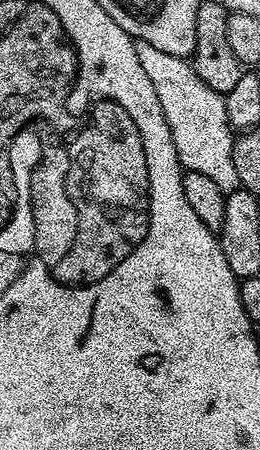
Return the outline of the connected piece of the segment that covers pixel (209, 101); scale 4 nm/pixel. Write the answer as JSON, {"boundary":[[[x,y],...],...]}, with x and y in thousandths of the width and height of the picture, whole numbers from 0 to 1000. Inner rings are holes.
{"boundary":[[[527,93],[527,122],[550,160],[596,193],[596,213],[627,240],[642,284],[658,284],[658,311],[700,371],[735,382],[769,382],[842,409],[858,424],[923,416],[915,384],[892,356],[892,320],[904,291],[873,267],[873,240],[854,209],[796,196],[781,178],[742,158],[738,144],[688,124],[658,124],[562,93]]]}

